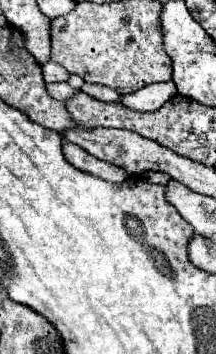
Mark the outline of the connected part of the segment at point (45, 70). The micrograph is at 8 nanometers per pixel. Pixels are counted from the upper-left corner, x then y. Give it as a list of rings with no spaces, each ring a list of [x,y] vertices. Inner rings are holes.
[[[48,62],[42,66],[42,76],[46,82],[66,82],[68,80],[68,70],[56,62]]]

